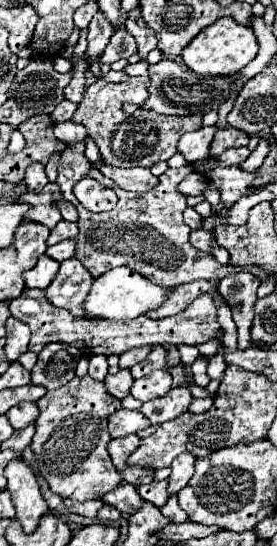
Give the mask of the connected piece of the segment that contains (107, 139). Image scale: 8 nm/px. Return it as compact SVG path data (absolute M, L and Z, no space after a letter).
M148 76L130 78L122 84L110 84L106 80L96 80L86 88L86 96L78 104L72 120L86 126L90 138L100 148L102 160L108 166L152 166L156 162L168 160L176 154L176 144L180 136L188 130L198 130L202 116L162 116L152 110L138 108L134 114L122 110L124 102L146 102L148 100Z

